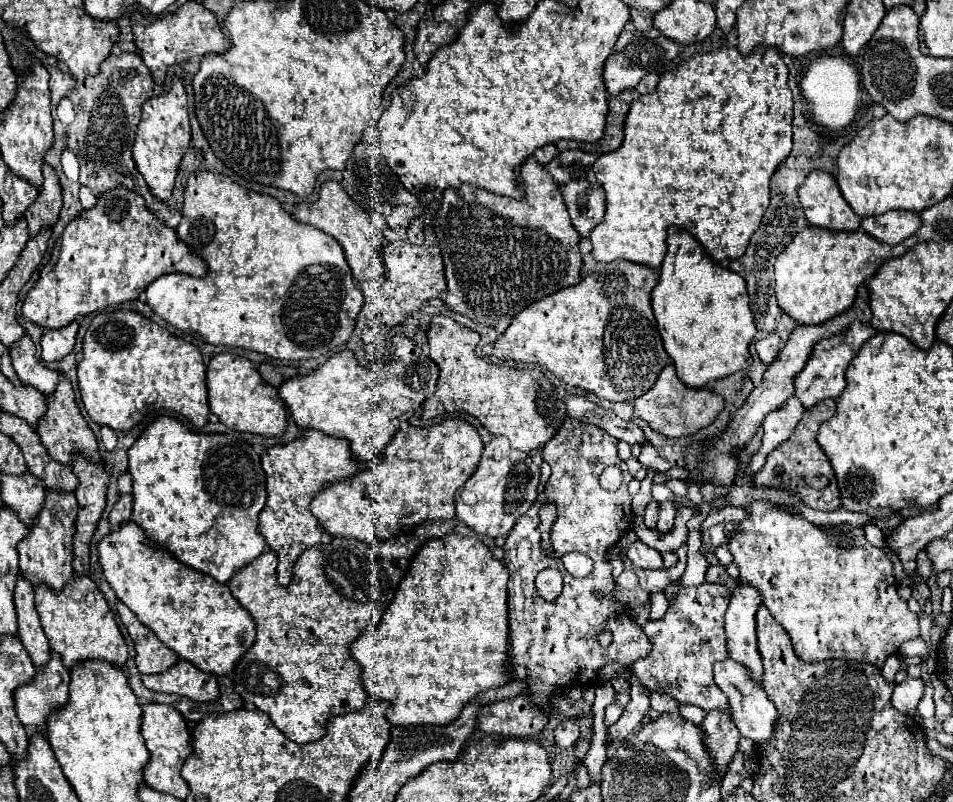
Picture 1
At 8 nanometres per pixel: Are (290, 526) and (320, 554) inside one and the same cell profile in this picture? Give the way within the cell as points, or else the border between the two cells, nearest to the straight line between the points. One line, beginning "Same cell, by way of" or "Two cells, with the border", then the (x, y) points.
Two cells, with the border (267, 547), (277, 552), (277, 581), (282, 586), (287, 586), (292, 579), (293, 565), (305, 552), (305, 549), (315, 545), (330, 543), (333, 536)

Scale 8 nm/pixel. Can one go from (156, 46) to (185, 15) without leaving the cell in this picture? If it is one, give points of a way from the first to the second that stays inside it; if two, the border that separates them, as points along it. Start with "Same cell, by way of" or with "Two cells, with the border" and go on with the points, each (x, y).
Same cell, by way of (172, 32)

